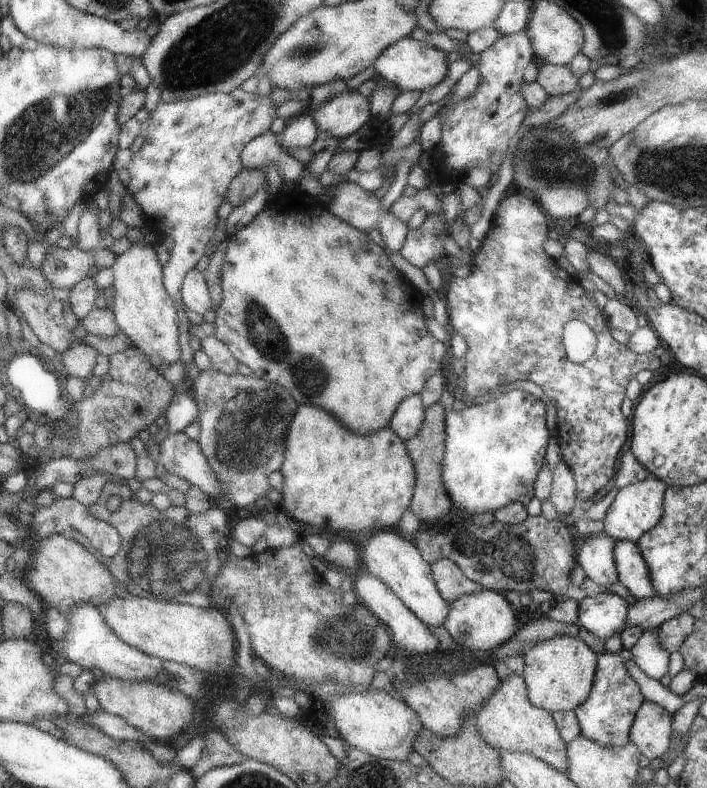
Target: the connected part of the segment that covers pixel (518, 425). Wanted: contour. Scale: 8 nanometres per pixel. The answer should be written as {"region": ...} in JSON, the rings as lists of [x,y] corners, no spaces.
{"region":[[[519,389],[510,390],[482,406],[469,408],[459,404],[446,409],[442,480],[451,503],[469,517],[494,513],[510,502],[520,502],[526,506],[535,496],[535,482],[545,464],[548,440],[552,434],[551,414],[547,406],[540,399]]]}

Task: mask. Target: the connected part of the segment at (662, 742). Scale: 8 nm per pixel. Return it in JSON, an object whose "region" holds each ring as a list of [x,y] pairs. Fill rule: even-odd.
{"region":[[[644,701],[637,710],[629,740],[648,760],[662,758],[671,747],[673,715],[656,703]]]}

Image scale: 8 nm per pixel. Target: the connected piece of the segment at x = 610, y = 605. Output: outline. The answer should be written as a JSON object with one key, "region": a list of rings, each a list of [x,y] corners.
{"region":[[[608,592],[581,597],[576,624],[598,638],[609,638],[626,628],[628,604],[628,599]]]}

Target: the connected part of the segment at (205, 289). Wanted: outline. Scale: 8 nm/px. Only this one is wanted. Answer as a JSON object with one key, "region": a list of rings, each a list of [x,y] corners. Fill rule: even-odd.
{"region":[[[194,268],[185,276],[181,284],[183,306],[200,315],[203,315],[204,312],[213,307],[209,286],[203,272],[202,268]]]}

